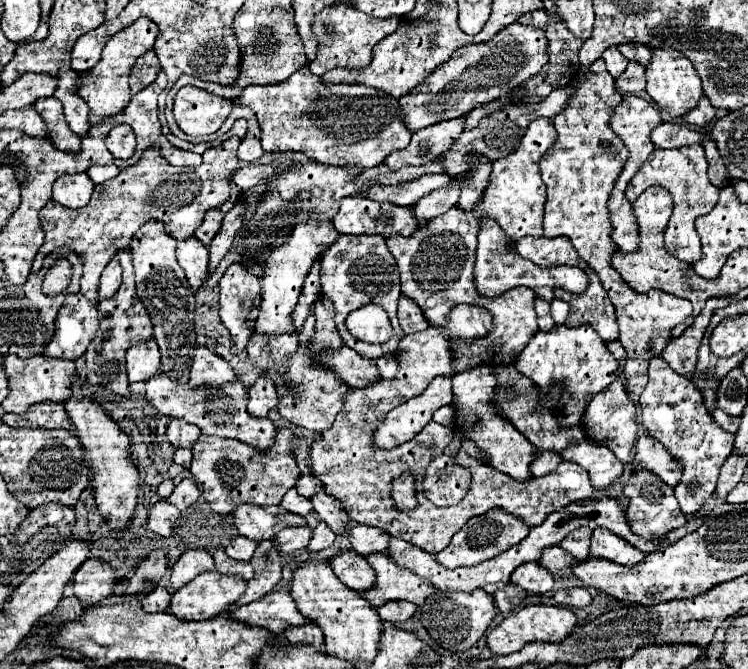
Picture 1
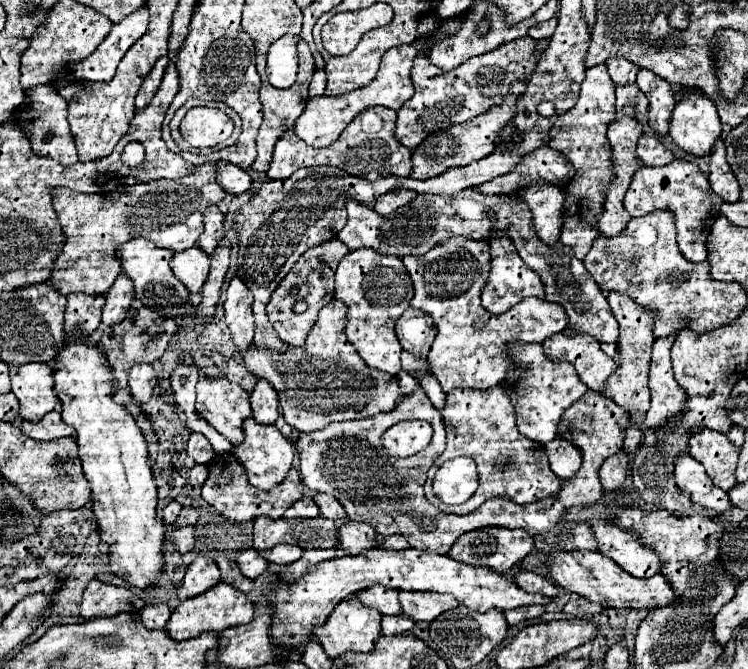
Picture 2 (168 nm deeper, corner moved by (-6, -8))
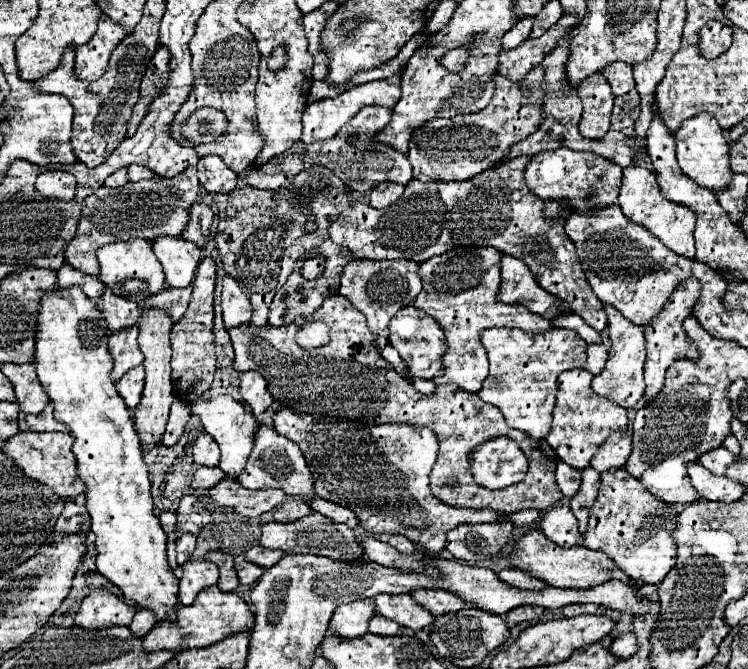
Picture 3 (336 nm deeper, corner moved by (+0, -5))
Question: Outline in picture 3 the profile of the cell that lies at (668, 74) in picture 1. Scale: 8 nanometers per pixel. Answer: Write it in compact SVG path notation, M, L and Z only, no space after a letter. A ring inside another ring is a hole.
M698 114L696 118L690 118L684 122L684 126L674 134L676 138L676 156L682 172L690 176L700 186L708 188L710 192L718 194L720 190L728 188L732 182L732 170L730 170L730 146L724 138L724 132L720 130L718 122L708 114Z

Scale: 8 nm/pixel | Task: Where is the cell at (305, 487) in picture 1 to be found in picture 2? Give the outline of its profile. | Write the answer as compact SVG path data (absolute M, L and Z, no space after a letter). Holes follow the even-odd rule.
M316 493L312 499L318 505L322 517L326 517L326 519L346 519L346 511L342 509L342 505L334 497L330 497L326 493Z

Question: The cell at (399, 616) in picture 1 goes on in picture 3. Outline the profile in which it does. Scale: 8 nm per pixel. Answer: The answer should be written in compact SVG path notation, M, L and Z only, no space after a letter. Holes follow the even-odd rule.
M380 614L372 616L370 626L368 626L368 632L378 634L378 636L396 636L398 630L400 630L400 626L396 626L396 622L392 622L392 620L388 620L388 618L380 616Z

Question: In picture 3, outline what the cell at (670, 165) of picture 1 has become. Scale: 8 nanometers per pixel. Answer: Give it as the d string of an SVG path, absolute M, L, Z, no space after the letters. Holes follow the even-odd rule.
M624 168L618 206L622 208L624 216L640 226L644 226L652 236L656 236L666 248L676 252L684 258L694 258L694 214L686 206L676 206L666 202L660 194L660 186L656 176L646 168Z

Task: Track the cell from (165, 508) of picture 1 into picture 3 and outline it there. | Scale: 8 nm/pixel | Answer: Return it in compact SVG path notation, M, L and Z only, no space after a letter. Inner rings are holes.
M184 534L178 542L176 542L176 550L178 550L178 564L186 564L192 558L196 546L196 536L194 534Z

